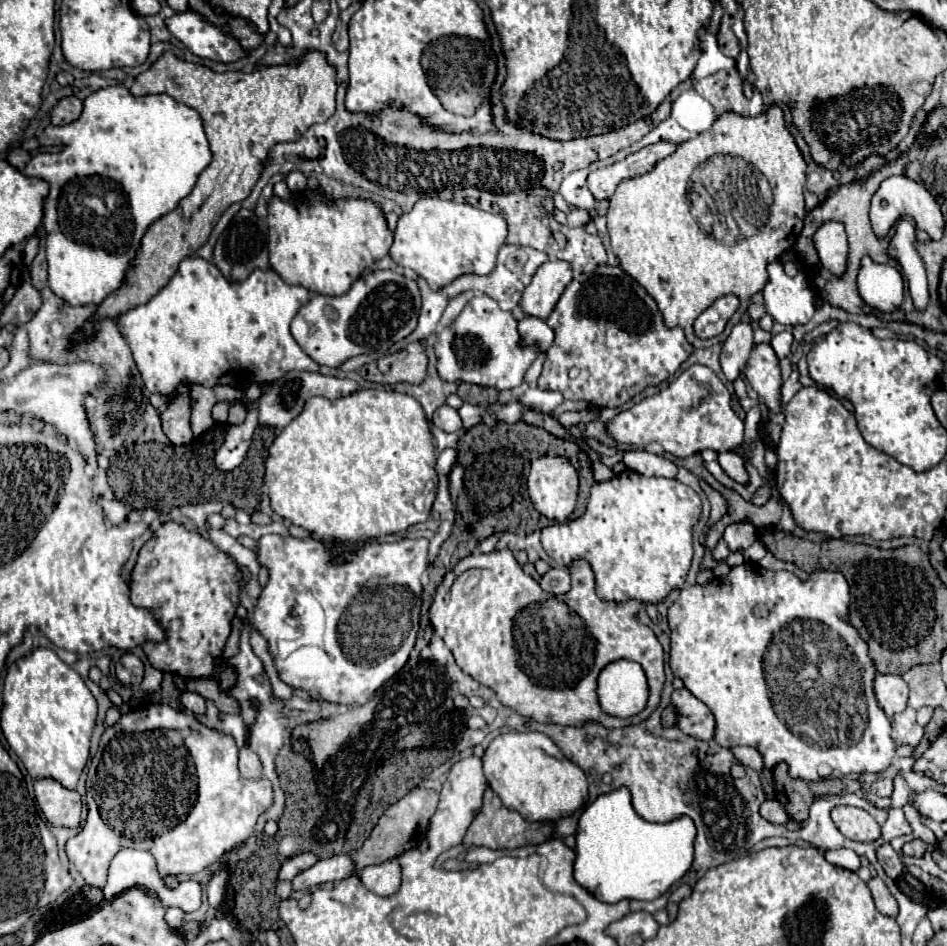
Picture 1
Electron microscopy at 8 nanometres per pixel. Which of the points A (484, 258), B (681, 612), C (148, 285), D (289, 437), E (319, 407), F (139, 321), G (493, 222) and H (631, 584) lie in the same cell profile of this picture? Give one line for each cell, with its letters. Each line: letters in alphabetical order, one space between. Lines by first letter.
A G
B
C
D E
F
H

